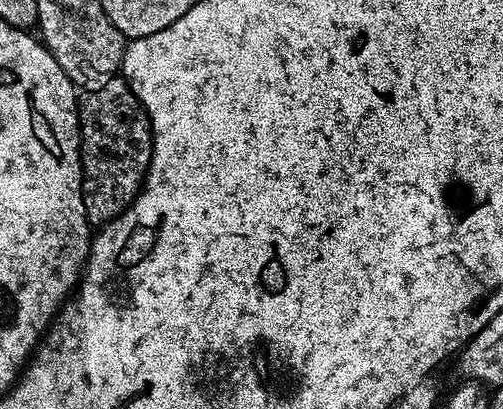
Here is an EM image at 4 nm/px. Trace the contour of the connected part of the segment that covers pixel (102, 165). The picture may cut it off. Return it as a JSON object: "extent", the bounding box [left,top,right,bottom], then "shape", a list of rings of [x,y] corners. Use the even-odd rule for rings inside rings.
{"extent":[77,78,151,226],"shape":[[[122,78],[104,79],[88,92],[91,93],[84,100],[82,97],[77,104],[79,147],[83,158],[83,197],[87,221],[92,226],[102,226],[122,214],[134,202],[135,195],[143,187],[147,168],[151,165],[151,123],[147,111],[143,109],[133,90]]]}

